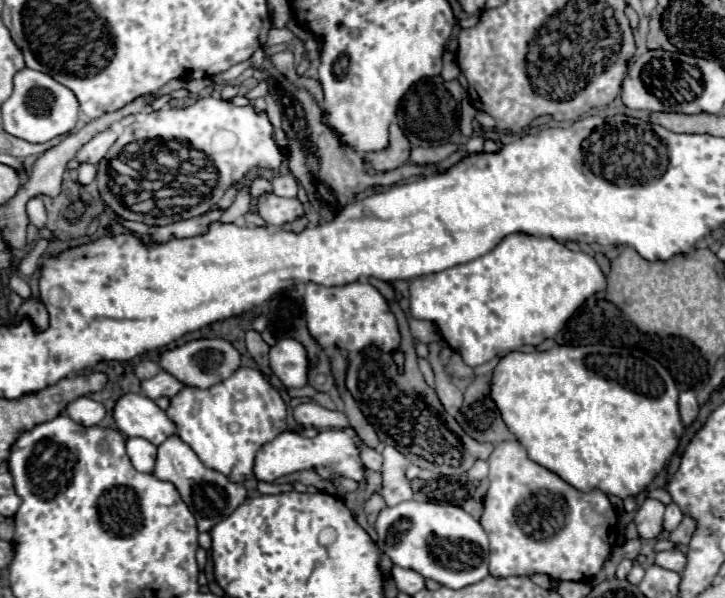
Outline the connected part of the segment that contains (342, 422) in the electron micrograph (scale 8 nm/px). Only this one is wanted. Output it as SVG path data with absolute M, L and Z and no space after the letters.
M317 402L299 404L293 410L293 416L301 426L313 426L317 430L325 430L325 428L335 428L337 430L337 428L347 428L349 426L343 412L327 410L327 408L319 406Z

